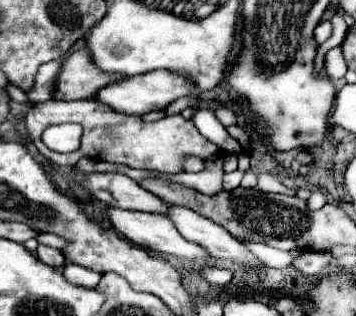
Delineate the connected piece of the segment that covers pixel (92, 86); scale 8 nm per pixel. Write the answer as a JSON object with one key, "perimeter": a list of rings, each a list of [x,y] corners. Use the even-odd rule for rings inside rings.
{"perimeter":[[[74,51],[62,63],[62,71],[54,83],[54,99],[90,99],[94,93],[124,75],[106,75],[92,65],[88,51]]]}

